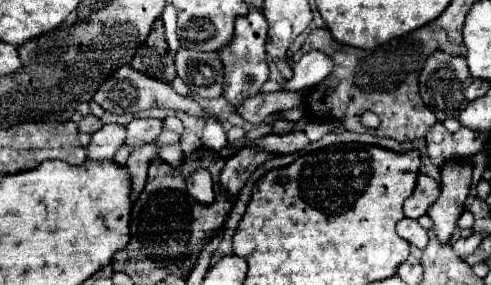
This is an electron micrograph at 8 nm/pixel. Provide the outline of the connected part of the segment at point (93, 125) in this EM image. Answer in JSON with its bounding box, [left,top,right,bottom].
[79,114,103,134]

